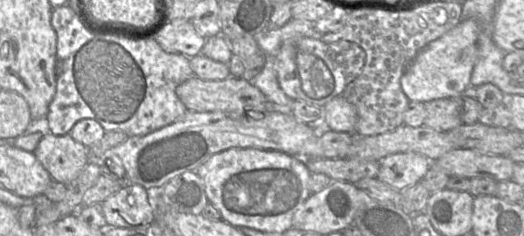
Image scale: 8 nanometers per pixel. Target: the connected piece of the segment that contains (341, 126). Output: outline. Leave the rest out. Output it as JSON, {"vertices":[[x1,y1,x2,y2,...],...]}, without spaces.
{"vertices":[[341,95,334,97,323,107,322,126,335,132,354,133,357,123,355,107]]}

